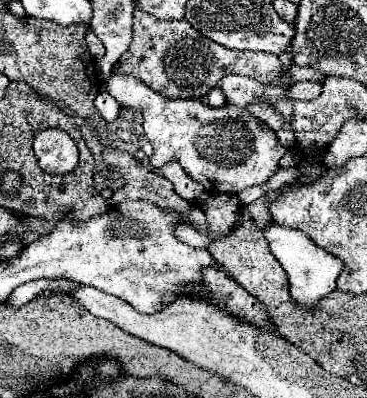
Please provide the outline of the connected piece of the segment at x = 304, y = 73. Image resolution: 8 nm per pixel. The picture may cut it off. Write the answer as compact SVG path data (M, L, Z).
M292 65L290 71L290 81L296 83L296 81L304 81L304 79L318 79L318 81L324 81L324 75L314 71L314 69L306 69L306 67L298 67L298 65Z

